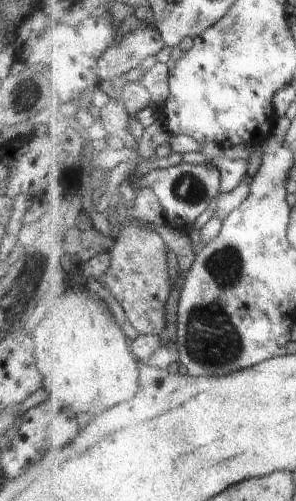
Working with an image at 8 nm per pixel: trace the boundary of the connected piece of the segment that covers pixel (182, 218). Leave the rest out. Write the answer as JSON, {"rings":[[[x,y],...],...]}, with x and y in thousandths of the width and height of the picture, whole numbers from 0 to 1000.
{"rings":[[[628,321],[568,337],[527,337],[497,347],[480,345],[476,351],[453,341],[426,361],[459,385],[514,377],[557,419],[561,447],[595,461],[639,457],[669,441],[669,433],[703,417],[703,409],[736,389],[740,393],[750,389],[747,371],[753,365],[736,333],[709,327],[652,329],[645,323],[628,325]]]}

